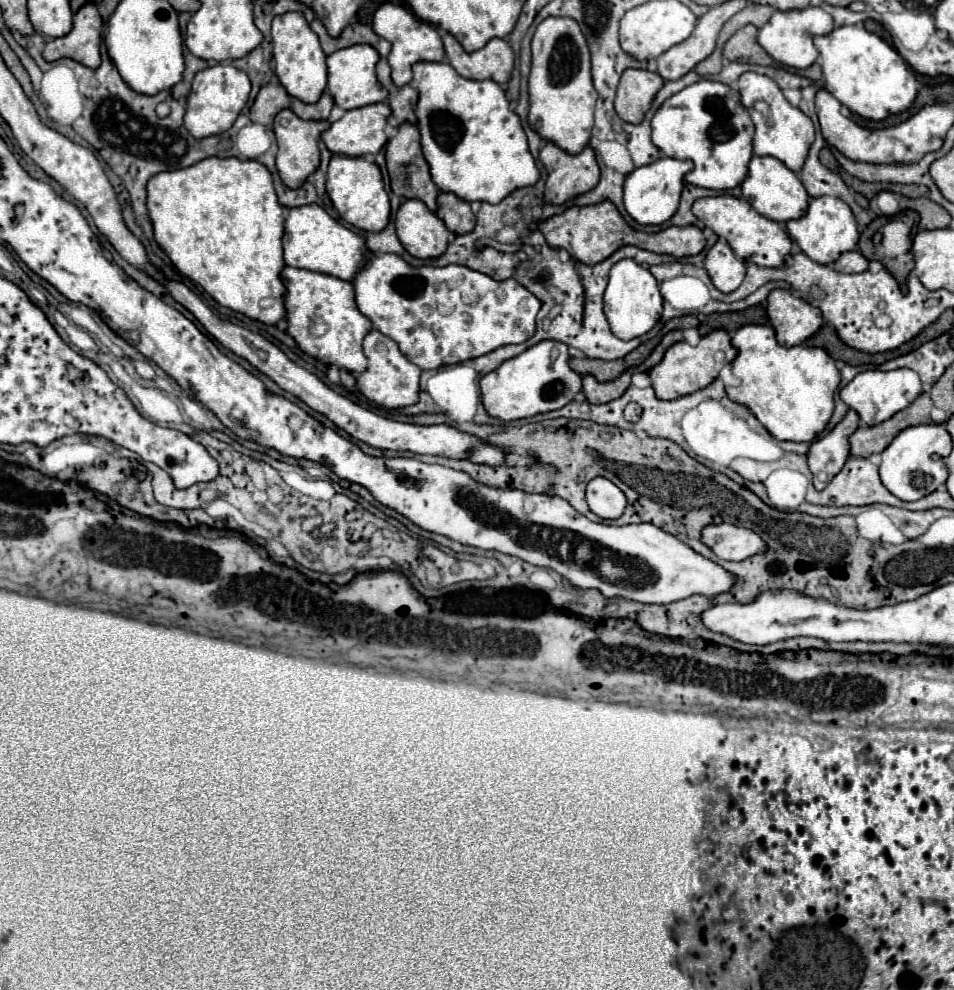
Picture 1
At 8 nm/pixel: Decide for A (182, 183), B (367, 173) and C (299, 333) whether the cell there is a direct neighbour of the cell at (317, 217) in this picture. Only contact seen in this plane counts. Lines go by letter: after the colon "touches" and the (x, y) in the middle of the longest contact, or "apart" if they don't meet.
A: touches (281, 238)
B: touches (349, 226)
C: touches (319, 272)

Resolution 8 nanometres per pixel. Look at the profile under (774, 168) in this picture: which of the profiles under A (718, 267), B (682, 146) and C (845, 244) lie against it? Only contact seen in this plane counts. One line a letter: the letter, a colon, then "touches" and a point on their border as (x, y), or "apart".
A: apart
B: touches (747, 171)
C: touches (801, 216)

